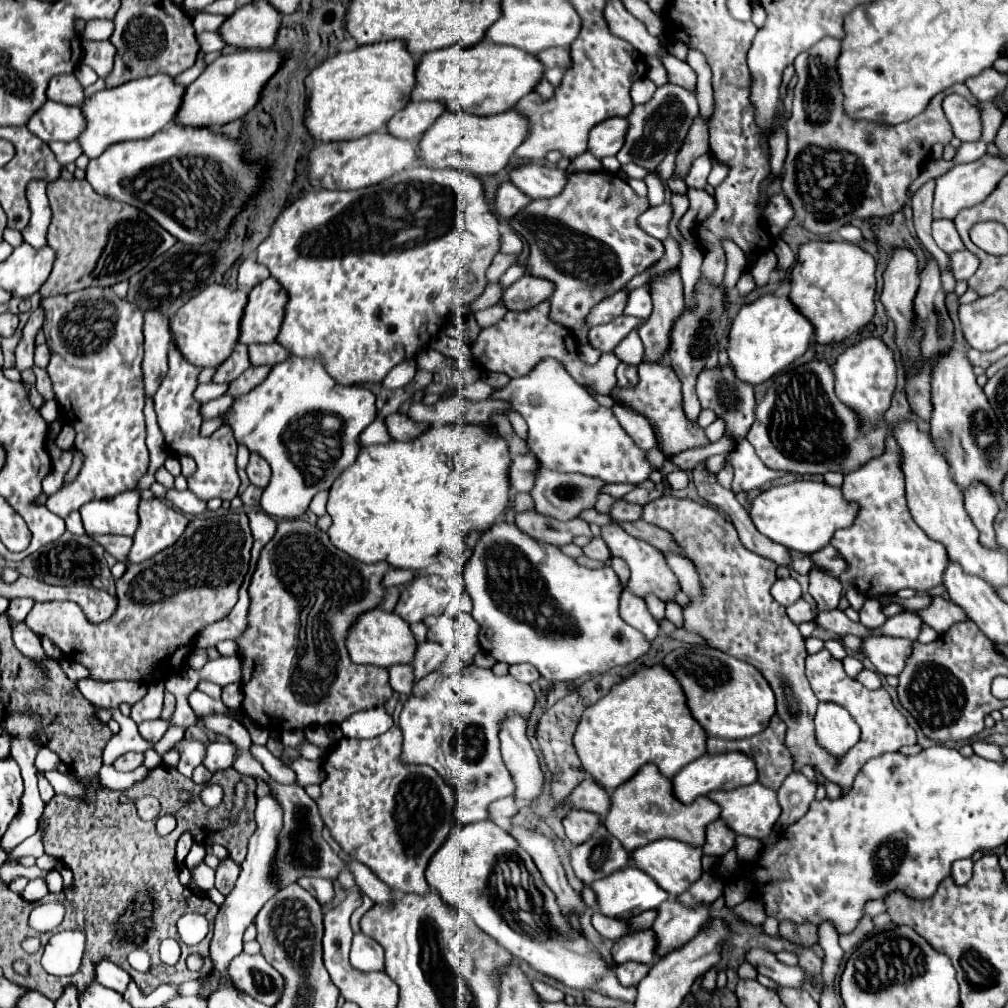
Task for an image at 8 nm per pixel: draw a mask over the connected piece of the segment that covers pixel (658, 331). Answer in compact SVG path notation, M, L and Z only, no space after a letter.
M678 266L658 276L652 276L646 286L650 288L654 300L654 312L650 320L640 326L638 334L646 348L644 360L656 362L660 356L666 354L672 324L682 314L684 308L684 288L682 288Z

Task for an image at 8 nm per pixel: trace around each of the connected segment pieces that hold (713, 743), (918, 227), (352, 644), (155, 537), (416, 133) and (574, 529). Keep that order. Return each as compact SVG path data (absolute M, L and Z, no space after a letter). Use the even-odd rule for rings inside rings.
M774 714L770 720L770 726L764 732L760 732L758 736L752 736L746 740L730 740L730 742L722 740L722 738L708 738L708 754L722 754L722 752L728 752L730 748L744 752L744 754L750 754L756 762L756 768L758 768L758 782L772 788L772 790L778 790L780 784L784 782L784 778L794 770L792 768L794 758L784 744L784 738L786 738L784 734L786 734L786 724L782 722L782 718L778 714ZM726 744L730 744L730 748Z
M934 180L926 182L910 200L912 210L914 210L914 227L917 237L924 247L934 254L934 258L940 264L944 292L954 292L956 280L954 280L954 276L950 272L950 256L938 248L931 234L932 190L934 190Z
M374 608L372 612L366 612L356 620L354 628L348 634L346 648L356 664L374 664L390 668L394 664L412 664L418 650L418 642L410 630L410 624L406 624L398 614Z
M162 500L140 502L140 534L134 534L134 546L128 554L130 562L142 562L158 552L170 548L188 526L188 518L182 512L172 510Z
M410 102L402 112L392 116L386 130L402 136L402 140L418 140L442 112L444 106L440 102Z
M524 512L516 516L516 526L530 538L542 540L544 544L552 544L556 548L562 548L572 542L574 536L583 534L593 538L588 522L582 518L574 518L570 522L558 522L546 516L540 516L538 512Z

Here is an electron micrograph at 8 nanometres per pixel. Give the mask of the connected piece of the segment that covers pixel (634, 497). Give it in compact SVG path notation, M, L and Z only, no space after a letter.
M634 488L632 492L628 492L626 496L622 496L620 500L626 500L626 502L632 502L632 504L648 504L648 502L652 502L652 500L656 500L656 498L660 498L662 496L662 492L658 492L658 490L644 490L644 488Z

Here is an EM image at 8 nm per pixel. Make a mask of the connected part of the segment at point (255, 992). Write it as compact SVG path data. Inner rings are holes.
M242 952L240 956L236 956L230 962L226 978L232 980L236 988L248 992L250 996L268 1006L278 1004L278 998L282 998L282 974L276 968L272 968L262 954L250 956Z

